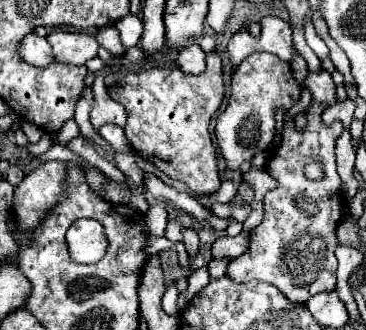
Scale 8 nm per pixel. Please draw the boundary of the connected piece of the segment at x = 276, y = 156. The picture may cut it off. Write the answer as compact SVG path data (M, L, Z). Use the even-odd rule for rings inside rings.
M310 105L312 111L306 117L308 125L302 133L294 129L292 119L284 125L282 133L282 143L280 147L272 153L268 161L268 173L278 181L278 187L268 191L264 197L264 221L250 231L250 247L244 255L232 259L226 267L226 277L230 277L236 283L248 283L252 279L272 283L278 287L288 301L292 303L306 303L312 295L316 293L330 293L336 289L336 227L344 217L344 201L342 201L342 191L340 191L340 175L336 171L336 155L334 155L334 141L342 133L342 123L334 121L330 127L324 127L320 121L322 109L316 109L316 105ZM310 159L320 161L320 167L324 171L322 179L308 179L304 175L306 165Z

